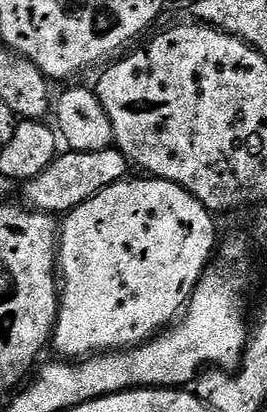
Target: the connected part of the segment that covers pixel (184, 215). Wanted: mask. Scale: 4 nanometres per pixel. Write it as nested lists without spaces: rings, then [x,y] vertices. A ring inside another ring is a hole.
[[[138,176],[142,178],[131,177],[129,180],[123,180],[112,184],[108,188],[104,188],[100,192],[96,192],[96,196],[92,196],[88,200],[84,200],[84,204],[80,204],[75,210],[71,210],[69,214],[65,215],[60,222],[60,233],[58,235],[58,268],[60,271],[60,301],[58,304],[58,319],[54,325],[54,333],[52,335],[52,350],[55,350],[55,355],[61,356],[66,360],[85,360],[87,358],[93,358],[99,354],[108,354],[116,350],[129,350],[131,348],[137,348],[144,342],[150,341],[155,334],[162,333],[167,329],[185,311],[190,298],[194,295],[194,289],[198,287],[198,282],[202,279],[202,274],[206,270],[206,267],[210,265],[212,259],[216,254],[216,243],[219,241],[218,234],[214,231],[214,218],[215,215],[204,204],[200,204],[200,200],[196,200],[194,194],[189,194],[184,188],[180,188],[176,184],[172,184],[168,180],[163,178],[156,178],[153,176]]]

